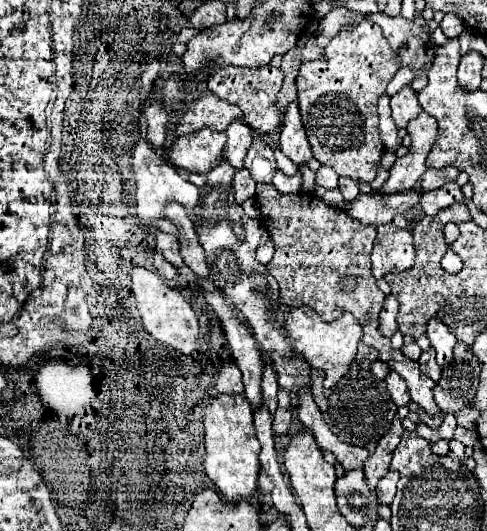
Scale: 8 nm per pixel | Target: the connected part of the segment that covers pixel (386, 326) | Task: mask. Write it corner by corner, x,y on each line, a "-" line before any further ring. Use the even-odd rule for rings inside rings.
394,295
386,297
386,303
380,311
380,331
386,337
392,337
398,331
398,323
396,323
396,315
398,315
398,301

